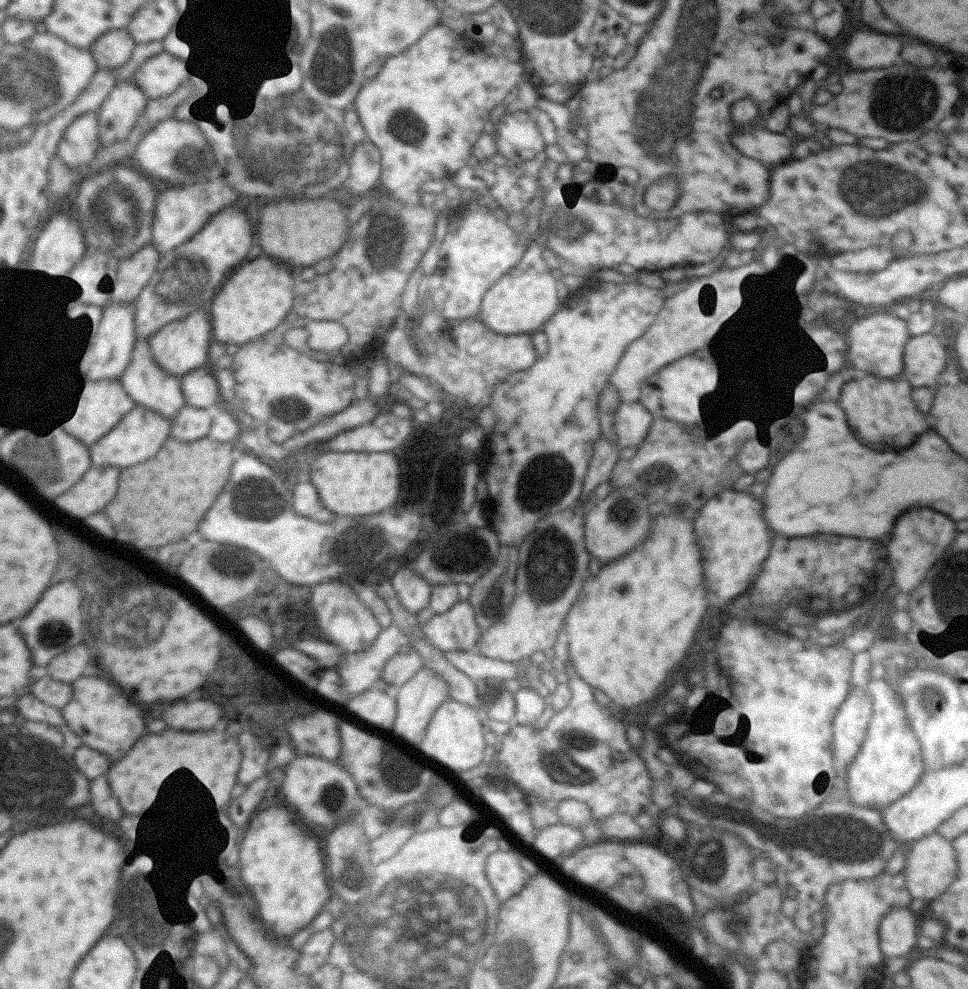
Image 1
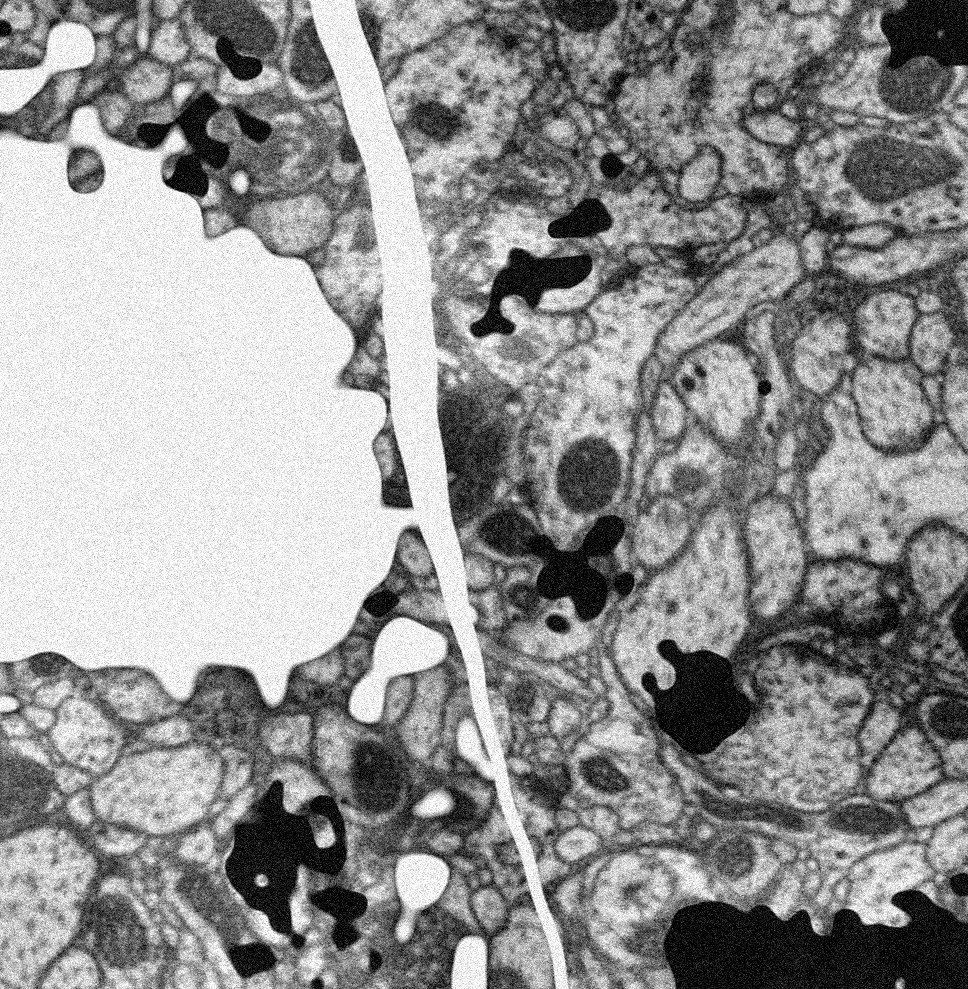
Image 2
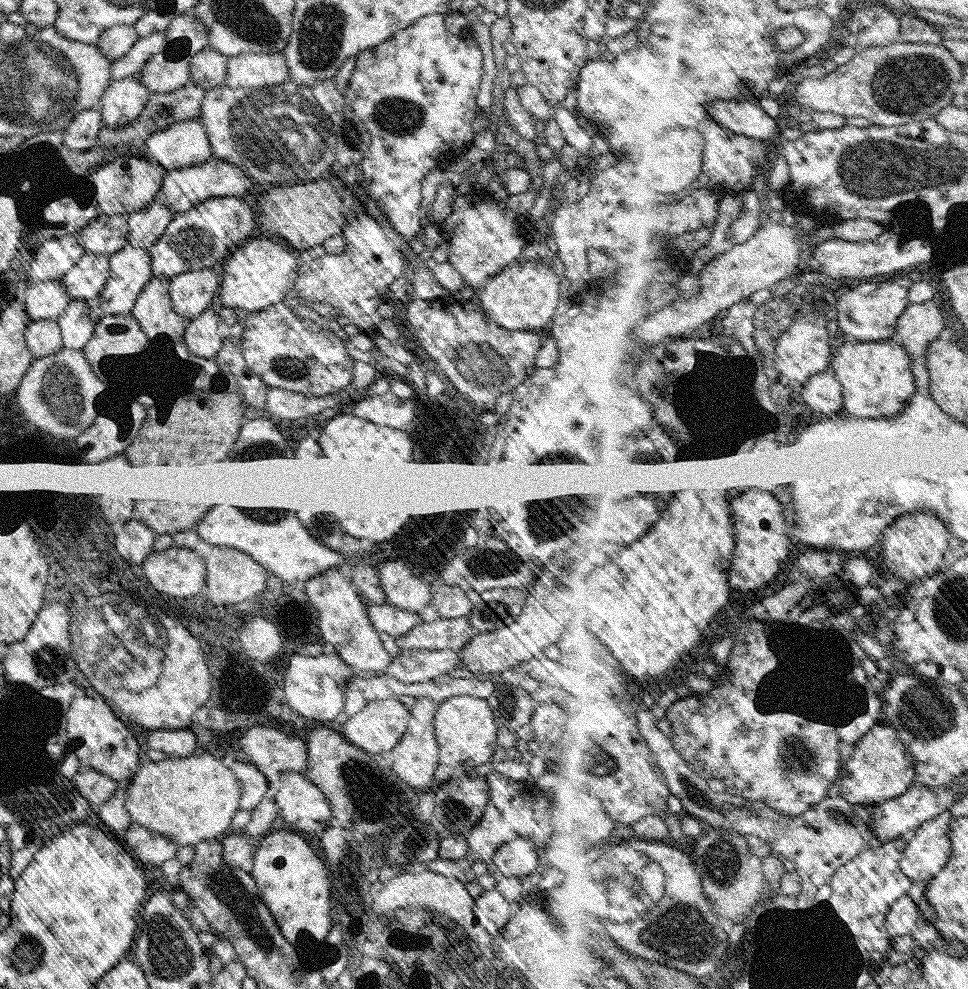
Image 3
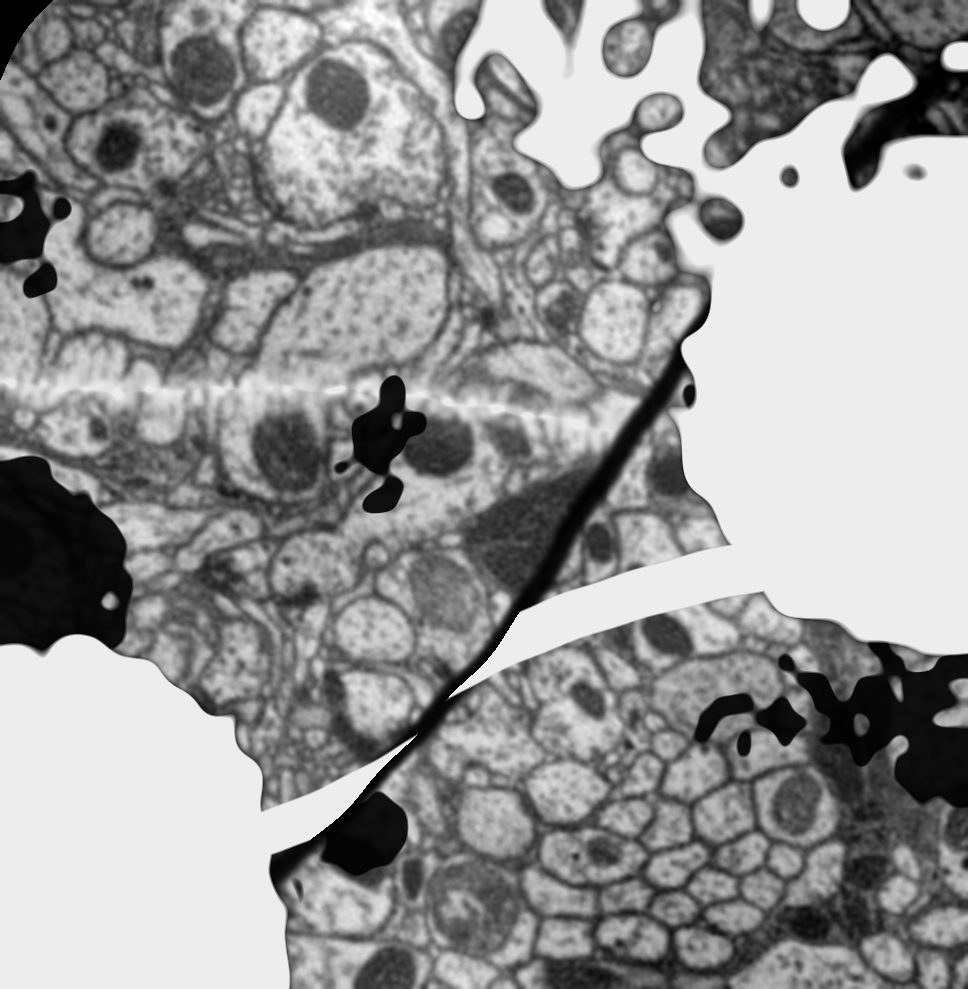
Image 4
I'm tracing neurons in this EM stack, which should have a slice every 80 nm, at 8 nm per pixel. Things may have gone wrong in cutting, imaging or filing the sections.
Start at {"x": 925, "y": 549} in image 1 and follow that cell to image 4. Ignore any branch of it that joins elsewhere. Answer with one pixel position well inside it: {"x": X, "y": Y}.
{"x": 124, "y": 233}

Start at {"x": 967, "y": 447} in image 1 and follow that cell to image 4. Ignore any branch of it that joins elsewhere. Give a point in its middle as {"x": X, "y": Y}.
{"x": 15, "y": 304}

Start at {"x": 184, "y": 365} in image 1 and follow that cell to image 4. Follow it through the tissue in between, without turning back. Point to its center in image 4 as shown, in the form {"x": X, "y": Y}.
{"x": 627, "y": 818}

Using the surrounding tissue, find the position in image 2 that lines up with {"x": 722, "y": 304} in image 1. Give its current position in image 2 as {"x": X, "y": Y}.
{"x": 747, "y": 287}

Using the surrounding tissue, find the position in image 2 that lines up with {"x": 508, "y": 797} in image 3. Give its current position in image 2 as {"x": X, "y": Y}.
{"x": 519, "y": 790}

